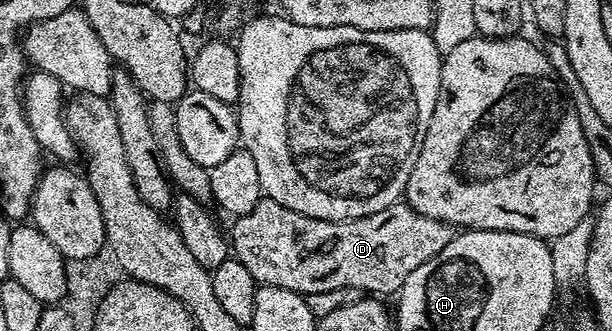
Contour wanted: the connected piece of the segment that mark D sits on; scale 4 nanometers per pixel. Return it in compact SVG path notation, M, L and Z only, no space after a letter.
M262 198L254 210L235 217L233 224L236 225L232 228L232 236L230 232L231 255L240 260L246 270L250 270L257 285L282 286L286 290L299 292L305 298L310 294L322 294L326 290L339 288L350 288L357 294L399 293L406 278L410 278L410 274L414 274L422 262L430 262L434 254L439 254L454 235L452 225L426 218L404 202L397 202L386 210L378 210L378 214L357 220L319 220Z

